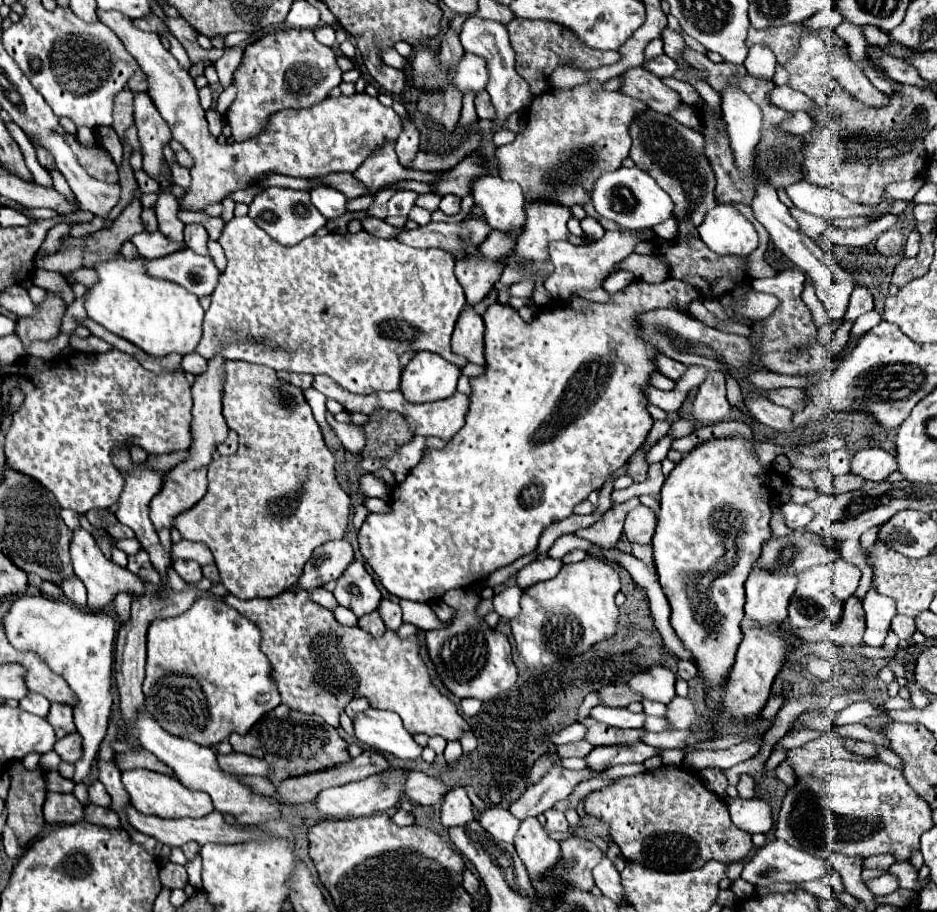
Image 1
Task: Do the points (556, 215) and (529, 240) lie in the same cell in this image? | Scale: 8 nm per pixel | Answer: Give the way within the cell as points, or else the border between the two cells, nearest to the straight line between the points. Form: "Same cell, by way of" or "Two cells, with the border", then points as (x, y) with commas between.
Same cell, by way of (529, 237)

